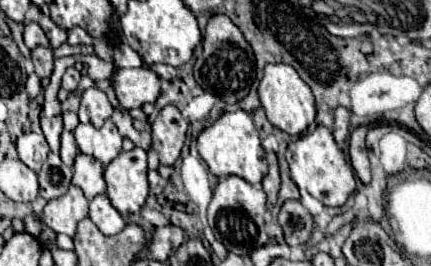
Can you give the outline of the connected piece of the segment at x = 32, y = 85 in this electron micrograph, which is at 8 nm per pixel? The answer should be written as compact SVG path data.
M30 74L28 76L28 82L26 82L26 92L28 92L28 98L30 100L36 100L38 94L42 92L42 86L40 86L40 78L36 74Z

